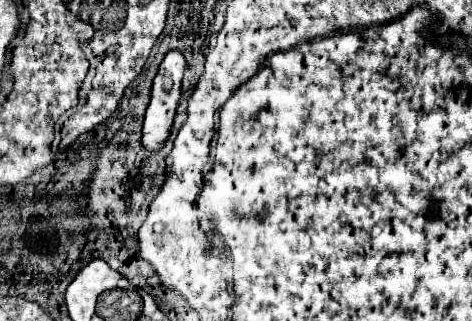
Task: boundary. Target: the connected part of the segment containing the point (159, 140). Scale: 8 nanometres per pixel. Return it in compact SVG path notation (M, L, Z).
M171 51L159 65L159 73L153 81L151 103L143 123L143 147L147 151L159 151L169 137L175 109L181 95L181 79L185 71L185 57L179 51Z

